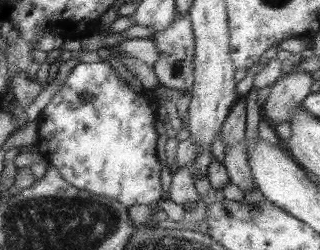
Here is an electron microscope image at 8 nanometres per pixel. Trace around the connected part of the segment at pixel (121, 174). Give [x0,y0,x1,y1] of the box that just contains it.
[35,62,162,206]

